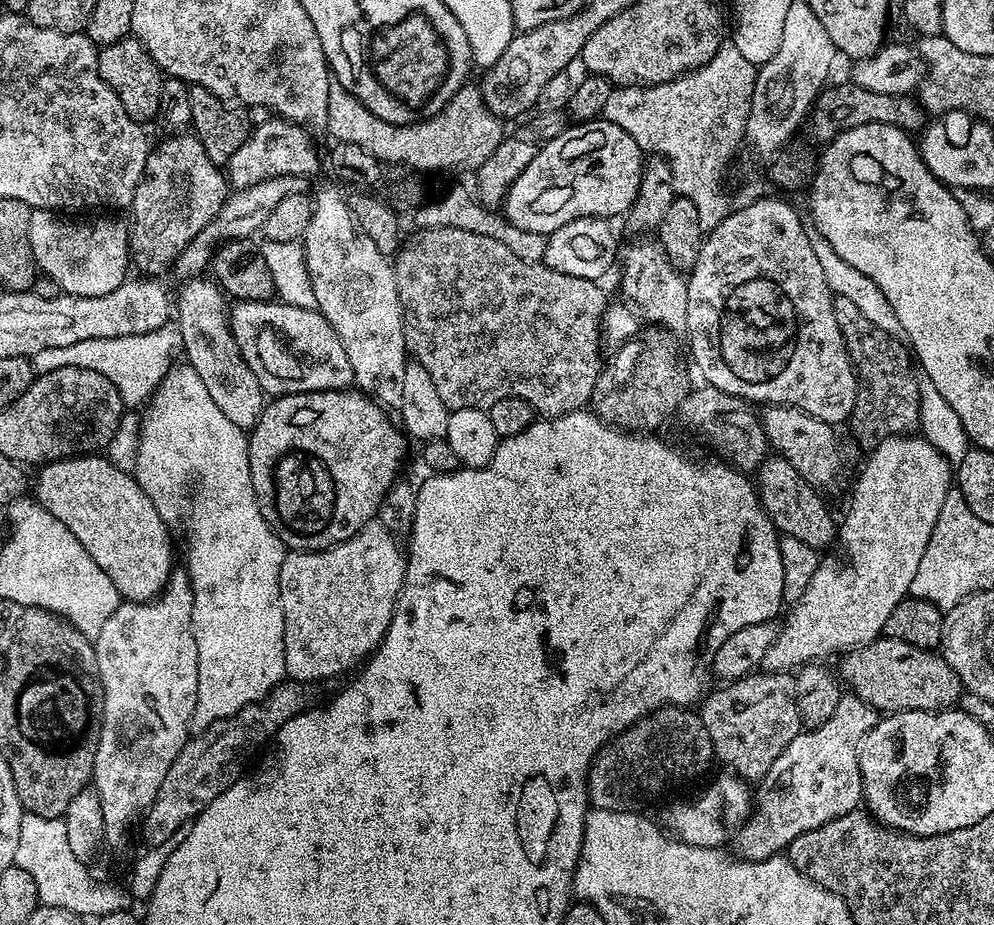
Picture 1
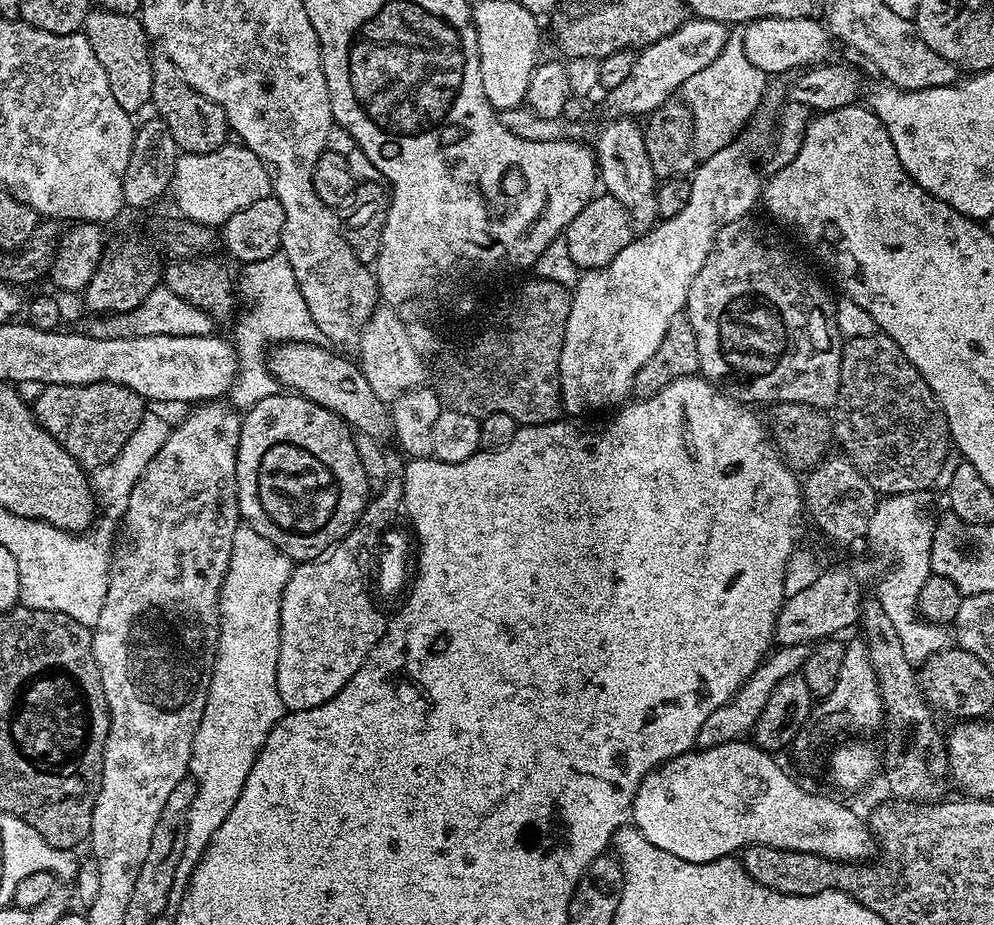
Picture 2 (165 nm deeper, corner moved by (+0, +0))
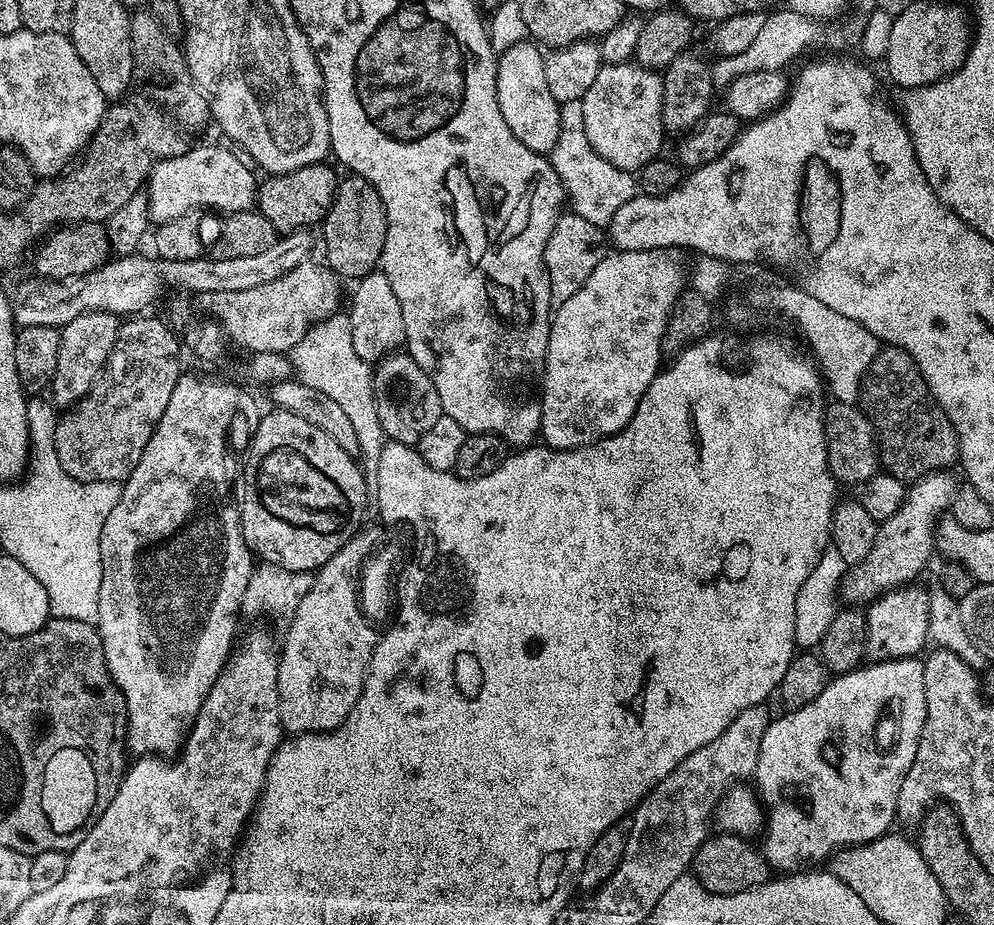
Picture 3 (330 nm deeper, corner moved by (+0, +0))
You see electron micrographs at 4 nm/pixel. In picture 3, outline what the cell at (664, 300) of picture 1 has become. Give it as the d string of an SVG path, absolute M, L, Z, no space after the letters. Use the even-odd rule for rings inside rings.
M629 62L627 64L605 64L598 70L598 78L594 78L590 90L586 90L582 104L583 121L586 137L591 146L607 162L622 171L631 174L639 173L661 155L660 147L664 144L666 133L662 122L662 94L664 93L664 77L659 71L643 68L641 64Z

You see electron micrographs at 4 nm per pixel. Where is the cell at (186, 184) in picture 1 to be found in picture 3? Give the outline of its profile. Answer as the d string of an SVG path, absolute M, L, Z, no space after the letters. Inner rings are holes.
M87 312L59 329L57 368L50 379L50 399L57 409L67 410L88 395L108 361L120 326L121 321L111 312Z

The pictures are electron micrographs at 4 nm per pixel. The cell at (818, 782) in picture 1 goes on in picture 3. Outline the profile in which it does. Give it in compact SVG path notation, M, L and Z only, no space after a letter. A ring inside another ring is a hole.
M916 587L896 588L892 592L884 593L883 596L867 605L864 654L869 661L916 658L925 651L926 645L929 643L928 615L930 614L930 600L927 591L924 590L923 592L922 589Z

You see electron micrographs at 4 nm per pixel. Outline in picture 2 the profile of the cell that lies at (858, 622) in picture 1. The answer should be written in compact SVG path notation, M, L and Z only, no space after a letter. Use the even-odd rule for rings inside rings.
M795 644L789 648L777 647L769 651L760 665L744 679L743 686L725 704L718 706L718 710L714 710L714 714L710 714L706 722L702 722L702 730L698 730L696 735L695 747L701 750L747 737L755 729L758 714L766 706L770 694L774 694L774 686L778 686L782 678L799 673L809 651L807 644Z

